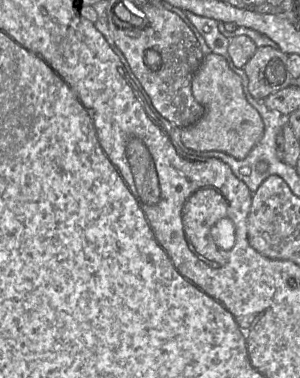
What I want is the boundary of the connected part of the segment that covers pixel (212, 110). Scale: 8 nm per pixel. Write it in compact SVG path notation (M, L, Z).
M213 52L204 56L192 80L192 94L195 100L204 107L205 113L195 124L181 128L181 151L220 151L237 160L244 159L262 138L264 124L258 111L247 101L240 76L230 68L223 56Z

